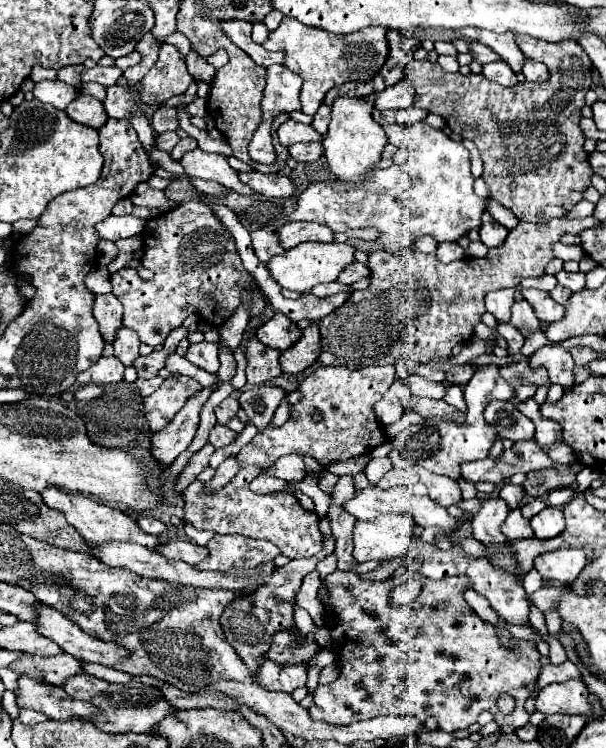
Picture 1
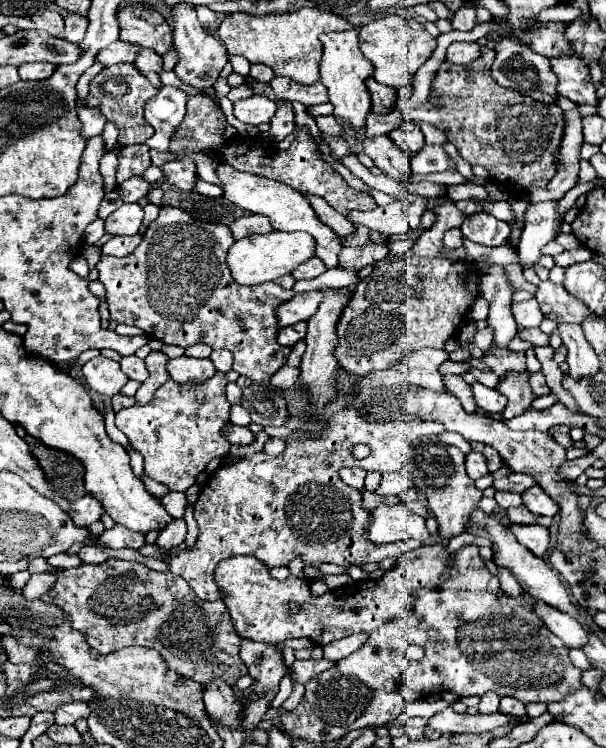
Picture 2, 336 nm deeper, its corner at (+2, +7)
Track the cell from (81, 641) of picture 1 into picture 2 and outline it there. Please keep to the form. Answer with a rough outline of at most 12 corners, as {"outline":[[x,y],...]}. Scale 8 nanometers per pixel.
{"outline":[[27,570],[9,576],[9,588],[21,592],[29,580]]}

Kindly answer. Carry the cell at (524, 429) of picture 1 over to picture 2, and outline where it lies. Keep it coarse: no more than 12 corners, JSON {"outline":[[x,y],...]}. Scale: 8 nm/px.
{"outline":[[473,386],[477,406],[485,412],[503,412],[507,400],[495,388]]}

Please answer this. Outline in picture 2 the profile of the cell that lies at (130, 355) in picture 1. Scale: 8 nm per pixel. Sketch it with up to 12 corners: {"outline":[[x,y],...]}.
{"outline":[[137,356],[121,358],[121,370],[127,378],[147,380],[145,362]]}

